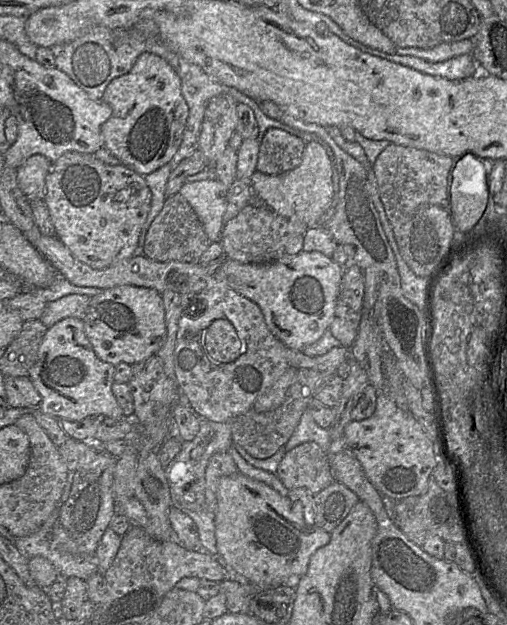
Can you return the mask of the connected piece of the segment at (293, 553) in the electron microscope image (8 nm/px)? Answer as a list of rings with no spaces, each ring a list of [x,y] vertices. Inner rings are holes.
[[[240,472],[220,478],[215,535],[218,558],[236,576],[258,589],[286,585],[295,589],[311,556],[330,541],[330,533],[305,524],[299,501],[281,496],[268,485]]]

